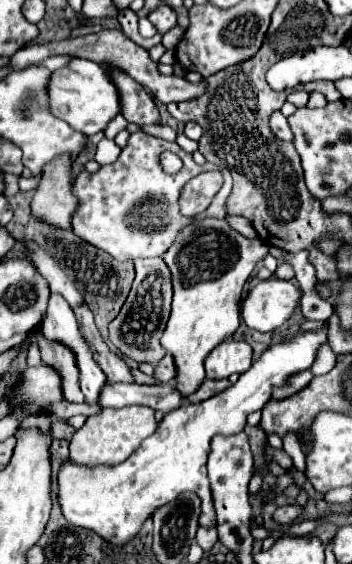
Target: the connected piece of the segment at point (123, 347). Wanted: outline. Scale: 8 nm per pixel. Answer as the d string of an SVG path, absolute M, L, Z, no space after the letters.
M162 257L138 259L134 261L134 267L136 267L136 279L132 283L130 295L126 303L122 305L118 317L110 323L110 341L126 357L138 363L146 361L146 363L156 365L166 355L166 349L160 345L160 337L166 329L166 321L170 315L170 303L172 303L170 269Z

